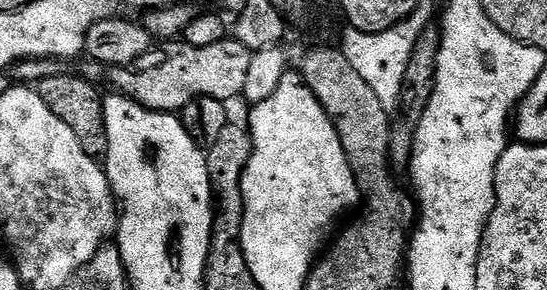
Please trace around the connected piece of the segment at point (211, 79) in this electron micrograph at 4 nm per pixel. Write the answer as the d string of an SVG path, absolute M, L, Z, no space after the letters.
M228 38L213 46L189 46L185 42L171 42L166 45L167 53L156 64L134 72L134 67L111 68L111 84L120 96L128 96L143 108L154 112L178 113L189 102L204 96L224 102L242 97L245 77L249 75L249 62L253 53L241 42Z

